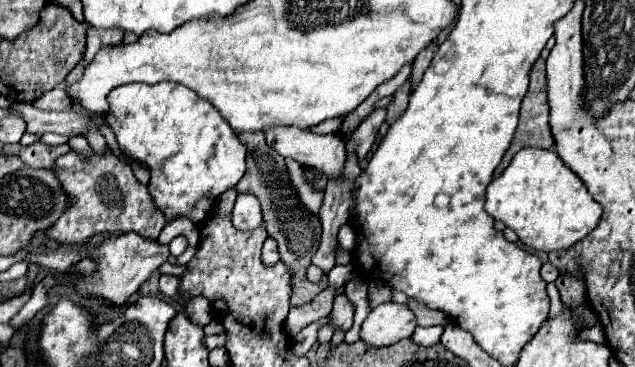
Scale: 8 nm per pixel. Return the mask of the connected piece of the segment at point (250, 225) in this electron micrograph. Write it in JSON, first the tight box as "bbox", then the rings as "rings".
{"bbox":[232,194,262,230],"rings":[[[240,194],[232,210],[232,222],[240,230],[254,230],[262,224],[262,212],[258,198],[252,194]]]}

